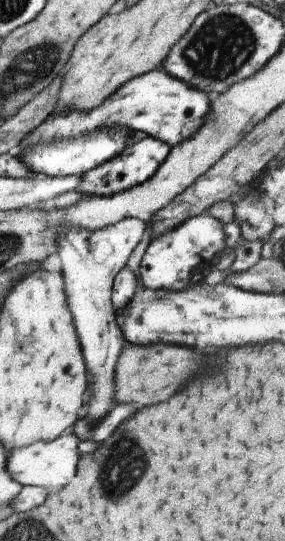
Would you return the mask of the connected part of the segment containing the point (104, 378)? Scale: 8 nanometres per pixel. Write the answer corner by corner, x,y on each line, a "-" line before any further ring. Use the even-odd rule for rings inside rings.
124,219
115,225
100,229
84,229
65,224
56,229
56,251
60,255
64,281
64,293
68,309
72,313
72,323
80,341
82,357
87,371
88,390
85,404
88,406
84,419
92,425
100,423
114,407
114,380
116,363
127,343
124,333
116,323
117,311
111,303
112,289
116,275
127,267
130,255
148,225
140,219

